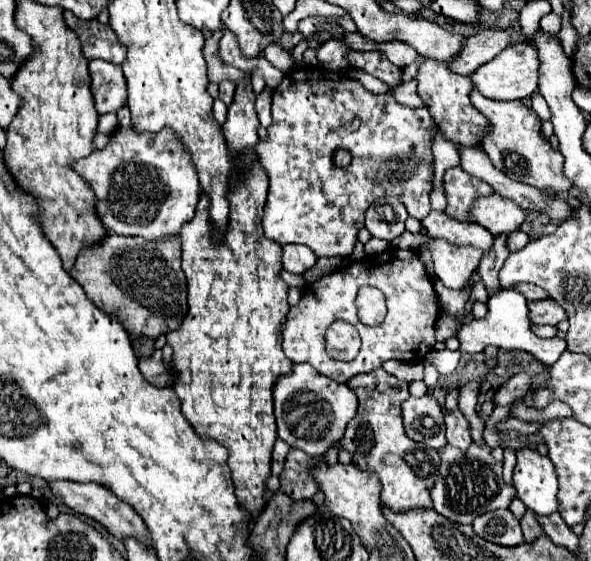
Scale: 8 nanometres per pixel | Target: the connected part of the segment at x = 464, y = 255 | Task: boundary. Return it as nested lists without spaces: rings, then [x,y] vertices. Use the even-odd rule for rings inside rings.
[[[432,238],[428,242],[434,262],[436,276],[444,282],[446,288],[460,290],[478,268],[482,250],[476,246],[456,246],[442,238]]]

